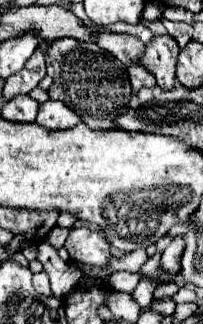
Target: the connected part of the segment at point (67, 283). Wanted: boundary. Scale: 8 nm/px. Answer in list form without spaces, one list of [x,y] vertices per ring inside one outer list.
[[[43,242],[37,248],[39,248],[37,260],[43,264],[43,268],[51,280],[51,292],[55,298],[63,300],[79,284],[79,280],[83,278],[83,272],[79,268],[75,268],[75,264],[61,260],[57,256],[57,250],[49,242]]]

